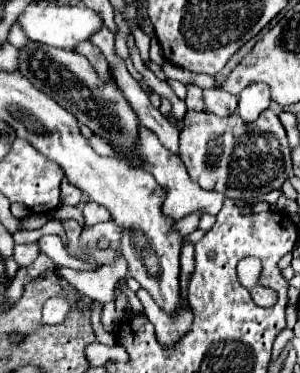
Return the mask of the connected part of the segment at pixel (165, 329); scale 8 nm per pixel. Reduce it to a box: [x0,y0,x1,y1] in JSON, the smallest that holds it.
[137,288,193,347]

